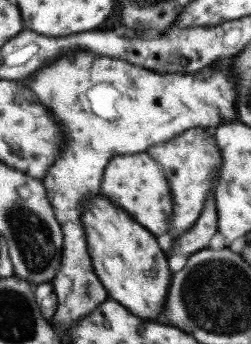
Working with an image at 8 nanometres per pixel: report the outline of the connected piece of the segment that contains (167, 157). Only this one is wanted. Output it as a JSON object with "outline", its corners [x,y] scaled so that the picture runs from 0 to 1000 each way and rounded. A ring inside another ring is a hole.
{"outline":[[[785,369],[709,392],[709,401],[693,401],[681,413],[614,422],[594,445],[614,462],[633,462],[633,477],[657,485],[669,526],[689,544],[693,634],[681,642],[673,683],[705,698],[785,648],[833,567],[849,561],[849,538],[865,532],[873,497],[892,474],[880,430],[853,378]]]}

